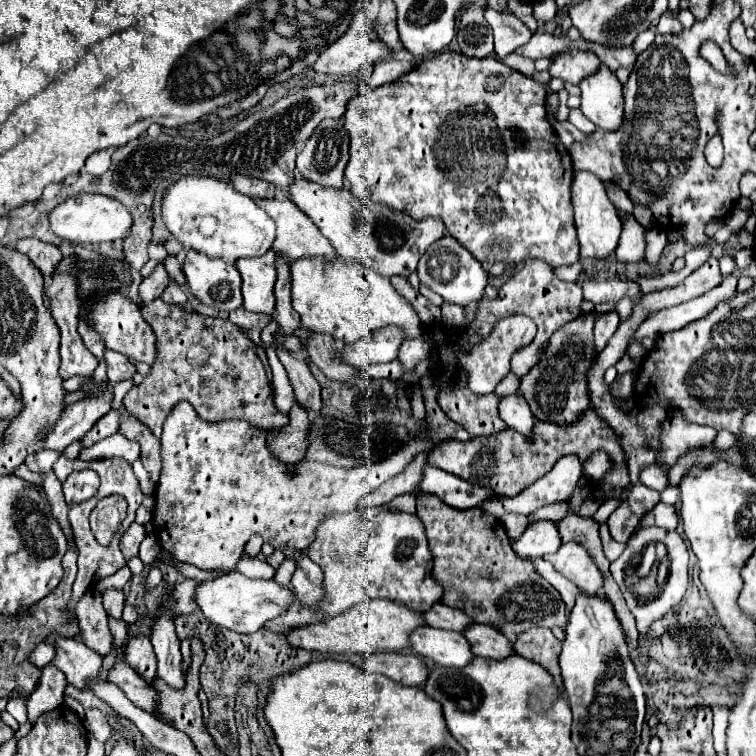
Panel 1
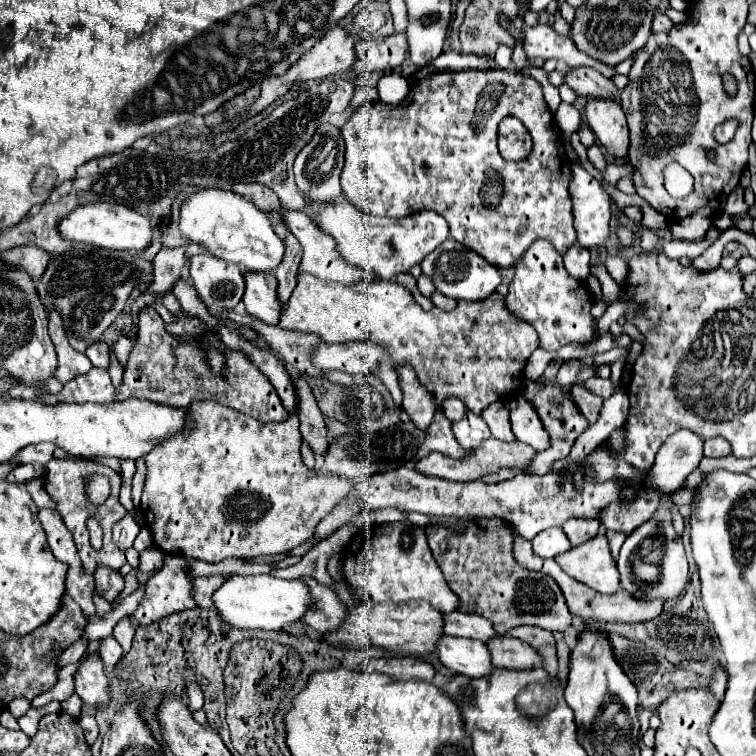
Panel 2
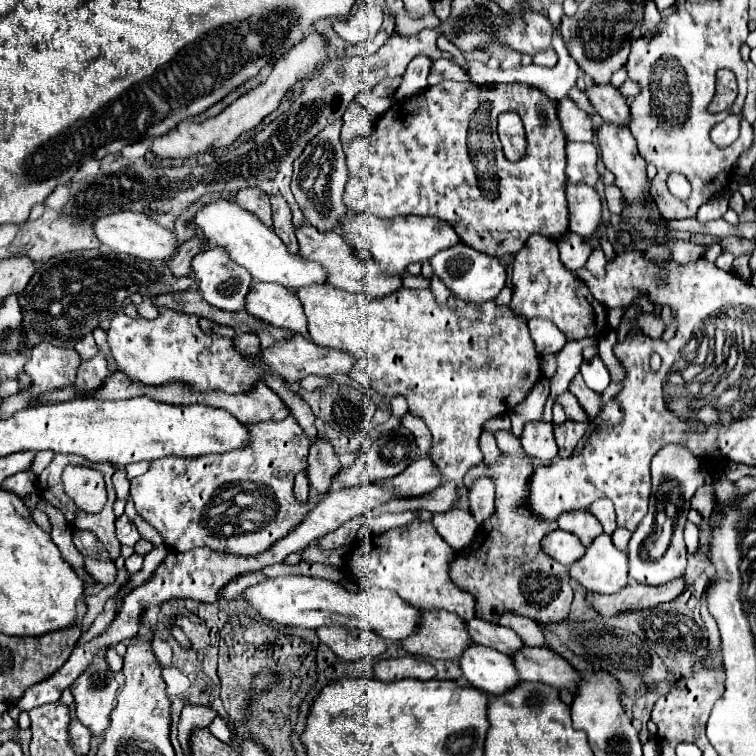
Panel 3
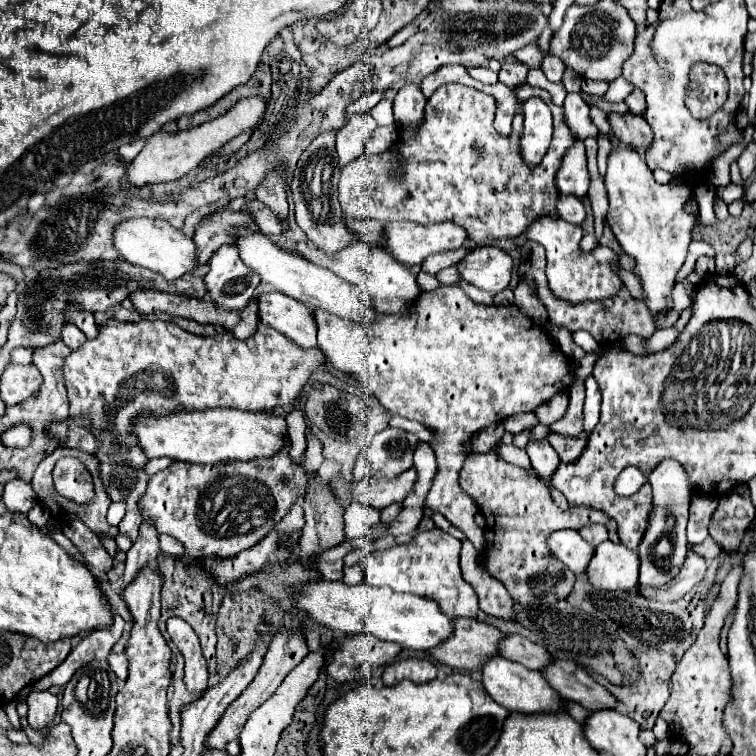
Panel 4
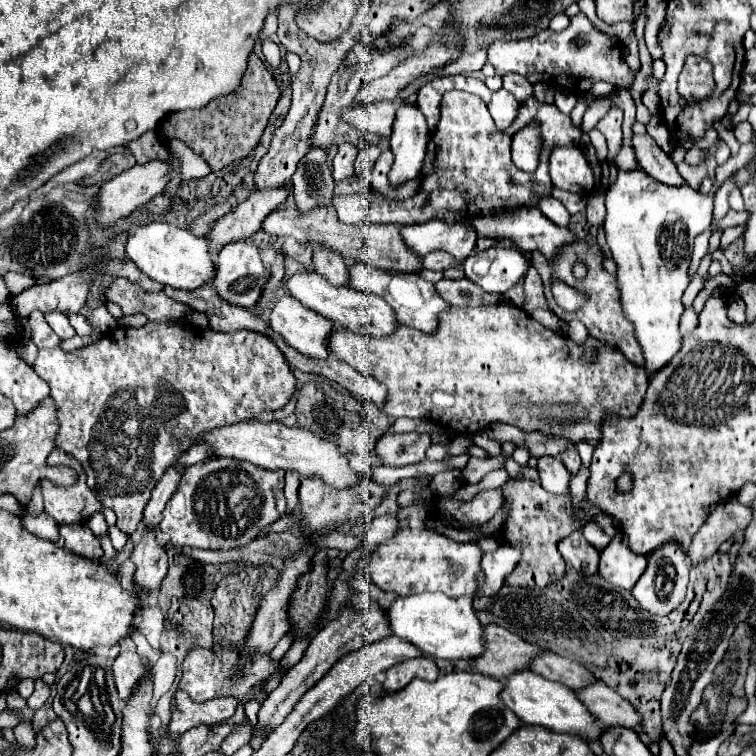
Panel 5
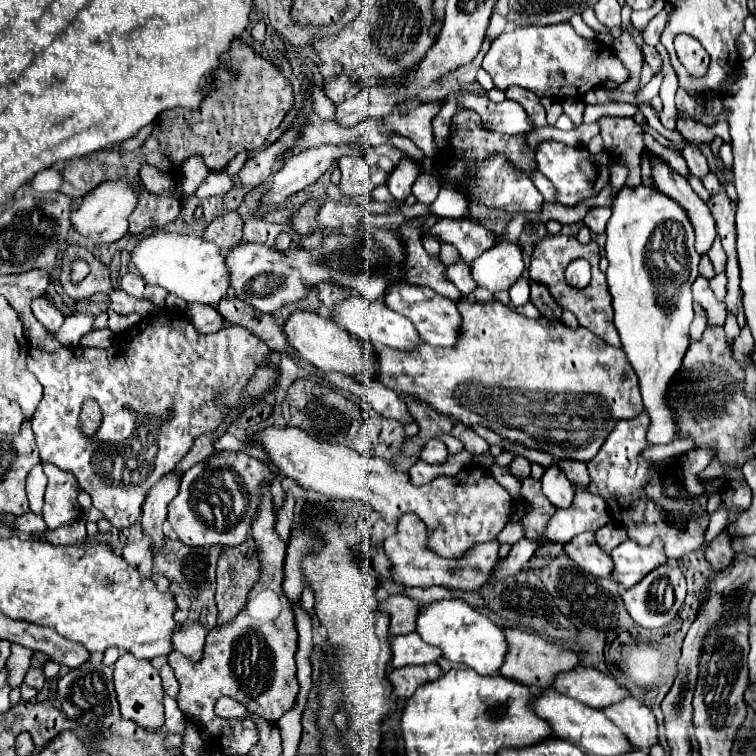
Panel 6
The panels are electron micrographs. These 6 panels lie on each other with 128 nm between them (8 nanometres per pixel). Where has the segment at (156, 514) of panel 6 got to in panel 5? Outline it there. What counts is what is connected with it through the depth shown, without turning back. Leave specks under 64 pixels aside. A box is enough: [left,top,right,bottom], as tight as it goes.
[130,530,168,592]

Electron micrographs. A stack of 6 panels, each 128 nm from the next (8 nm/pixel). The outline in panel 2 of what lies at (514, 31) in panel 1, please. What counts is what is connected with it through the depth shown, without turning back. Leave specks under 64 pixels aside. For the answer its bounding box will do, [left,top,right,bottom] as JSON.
[494,46,512,68]

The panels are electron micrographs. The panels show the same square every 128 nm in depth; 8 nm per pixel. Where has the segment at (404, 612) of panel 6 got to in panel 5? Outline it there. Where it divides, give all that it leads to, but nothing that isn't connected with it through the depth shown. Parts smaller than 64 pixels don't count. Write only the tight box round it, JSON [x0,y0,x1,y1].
[252,600,392,736]

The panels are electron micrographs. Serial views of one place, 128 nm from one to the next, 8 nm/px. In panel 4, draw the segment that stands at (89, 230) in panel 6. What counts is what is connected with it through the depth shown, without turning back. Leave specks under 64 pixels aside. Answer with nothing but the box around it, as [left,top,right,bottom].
[126,96,268,186]

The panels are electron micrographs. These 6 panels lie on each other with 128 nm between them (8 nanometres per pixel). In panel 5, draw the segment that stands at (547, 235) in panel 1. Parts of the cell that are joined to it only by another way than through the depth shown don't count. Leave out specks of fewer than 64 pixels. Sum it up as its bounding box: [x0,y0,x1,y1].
[334,90,582,224]

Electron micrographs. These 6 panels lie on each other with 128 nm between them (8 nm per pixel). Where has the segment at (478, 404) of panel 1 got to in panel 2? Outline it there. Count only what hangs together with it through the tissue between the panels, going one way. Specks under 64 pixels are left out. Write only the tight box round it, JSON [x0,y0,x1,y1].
[442,396,514,442]

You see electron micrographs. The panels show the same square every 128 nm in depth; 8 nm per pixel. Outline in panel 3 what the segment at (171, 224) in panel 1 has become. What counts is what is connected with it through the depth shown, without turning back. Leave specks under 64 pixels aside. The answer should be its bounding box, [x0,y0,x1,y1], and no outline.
[194,200,326,290]

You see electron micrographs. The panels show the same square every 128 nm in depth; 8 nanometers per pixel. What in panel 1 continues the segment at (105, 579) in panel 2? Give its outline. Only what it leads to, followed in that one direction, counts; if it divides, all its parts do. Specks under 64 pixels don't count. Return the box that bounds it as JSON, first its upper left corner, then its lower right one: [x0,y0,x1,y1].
[102,590,124,620]

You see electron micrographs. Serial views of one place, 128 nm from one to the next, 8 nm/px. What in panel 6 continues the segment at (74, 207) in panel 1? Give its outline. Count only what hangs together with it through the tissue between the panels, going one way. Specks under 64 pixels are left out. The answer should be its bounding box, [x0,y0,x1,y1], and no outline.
[132,230,228,306]

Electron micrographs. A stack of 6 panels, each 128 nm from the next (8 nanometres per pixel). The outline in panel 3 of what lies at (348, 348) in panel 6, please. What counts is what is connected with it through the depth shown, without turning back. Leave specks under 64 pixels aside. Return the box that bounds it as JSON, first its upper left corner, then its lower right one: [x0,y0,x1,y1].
[246,282,306,336]

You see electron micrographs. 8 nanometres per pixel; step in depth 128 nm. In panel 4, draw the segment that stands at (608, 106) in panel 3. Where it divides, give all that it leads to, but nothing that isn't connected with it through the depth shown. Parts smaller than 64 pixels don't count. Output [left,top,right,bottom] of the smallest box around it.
[608,112,652,152]

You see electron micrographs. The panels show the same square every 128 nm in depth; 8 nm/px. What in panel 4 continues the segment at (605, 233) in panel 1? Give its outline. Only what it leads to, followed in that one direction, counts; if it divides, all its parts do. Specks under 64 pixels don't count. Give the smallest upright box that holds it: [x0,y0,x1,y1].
[558,194,586,226]

